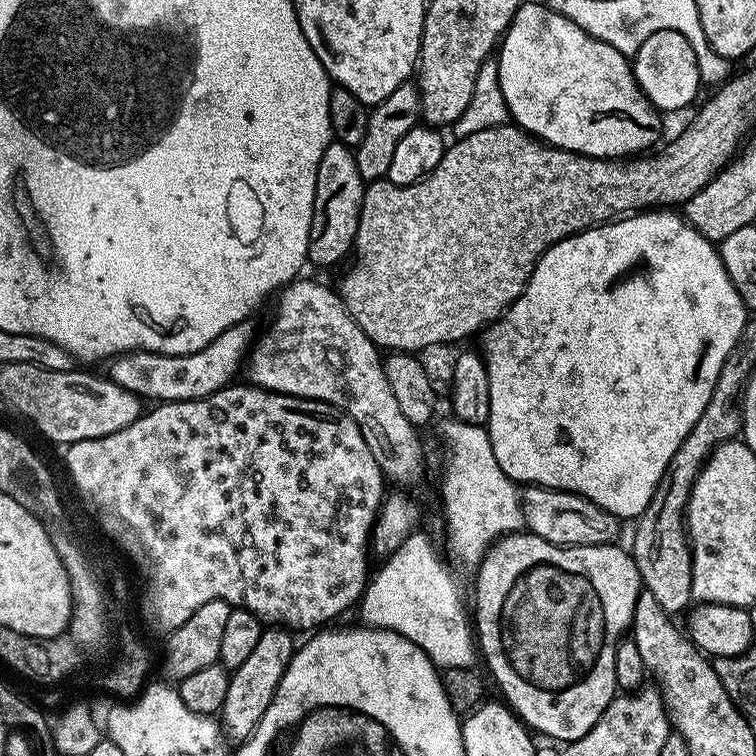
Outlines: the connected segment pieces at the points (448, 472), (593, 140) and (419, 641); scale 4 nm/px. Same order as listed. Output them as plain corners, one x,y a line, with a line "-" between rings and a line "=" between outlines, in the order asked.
448,418
440,428
440,436
448,447
444,481
440,484
440,492
444,495
444,524
448,527
448,544
462,563
476,566
488,553
488,547
503,536
509,536
511,532
521,531
525,527
524,507
520,504
522,492
517,481
511,480
508,473
502,470
498,458
494,458
494,446
490,442
485,425
467,424
455,418
=
521,3
498,45
495,61
498,86
511,123
551,147
583,156
632,158
647,153
647,148
660,136
661,113
638,86
629,57
614,50
614,46
586,34
582,26
574,26
570,18
562,18
562,14
548,7
547,3
=
417,530
412,532
405,538
402,542
402,546
398,548
398,550
392,552
392,555
387,557
383,561
384,564
380,569
375,569
374,575
369,579
368,583
364,586
364,592
360,595
358,601
358,609
360,608
360,616
365,625
369,628
389,628
391,632
397,632
398,634
402,634
407,640
410,642
414,642
414,646
418,646
426,655
428,655
432,663
436,665
437,669
443,670
446,668
470,668
473,667
478,660
478,644
474,639
474,624
470,619
470,612
464,609
464,600
460,597
460,588
456,585
456,580
452,577
452,572
450,569
444,565
444,560
442,557
436,553
436,548
434,545
428,541
428,536
423,530

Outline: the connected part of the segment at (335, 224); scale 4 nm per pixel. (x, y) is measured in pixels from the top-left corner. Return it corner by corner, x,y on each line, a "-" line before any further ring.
339,142
326,146
322,162
318,162
316,197
312,211
312,225
308,239
307,263
328,268
336,264
344,255
353,251
358,230
358,218
364,201
366,181
358,174
358,162
353,149

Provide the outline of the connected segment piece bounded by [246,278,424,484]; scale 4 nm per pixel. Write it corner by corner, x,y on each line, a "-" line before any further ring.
297,278
280,289
273,324
261,336
259,333
246,357
246,376
248,372
252,379
249,381
267,392
333,404
360,427
366,446
370,446
370,454
374,454
385,477
400,484
414,483
424,472
424,448
416,434
417,425
411,424
406,414
402,414
398,401
394,399
394,390
390,390
390,382
386,382
381,349
358,326
358,322
354,322
342,298
333,289
331,292
316,280
304,279

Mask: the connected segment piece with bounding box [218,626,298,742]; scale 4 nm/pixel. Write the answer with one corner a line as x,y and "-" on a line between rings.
283,626
265,627
262,638
258,638
254,650
246,657
246,662
231,669
226,686
226,702
218,713
219,719
226,725
229,741
247,740
258,726
262,714
266,714
266,706
270,706
278,690
278,682
282,682
282,674
286,674
288,663
292,661
292,653
298,647
297,641
292,641
292,636
293,633

